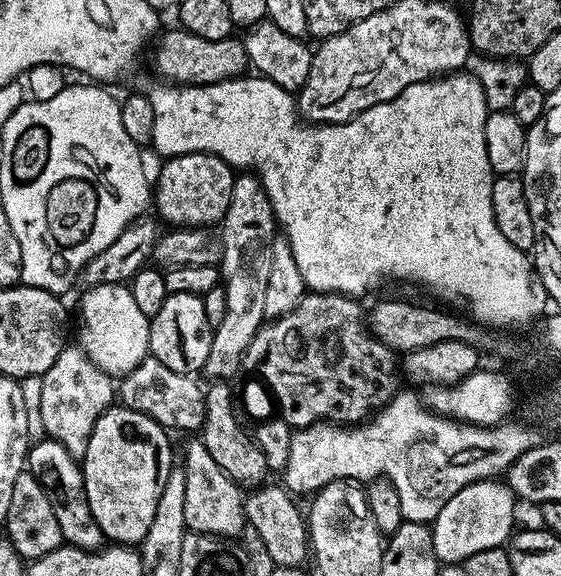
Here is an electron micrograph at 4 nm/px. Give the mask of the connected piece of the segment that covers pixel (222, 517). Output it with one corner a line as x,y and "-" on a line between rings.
196,438
189,442
186,469
188,489
185,502
185,526
187,531
225,538
243,537
246,521
244,518
245,497
242,495
241,485
230,479
224,473
224,468
218,466
214,458
210,458
210,450
206,450
203,439

